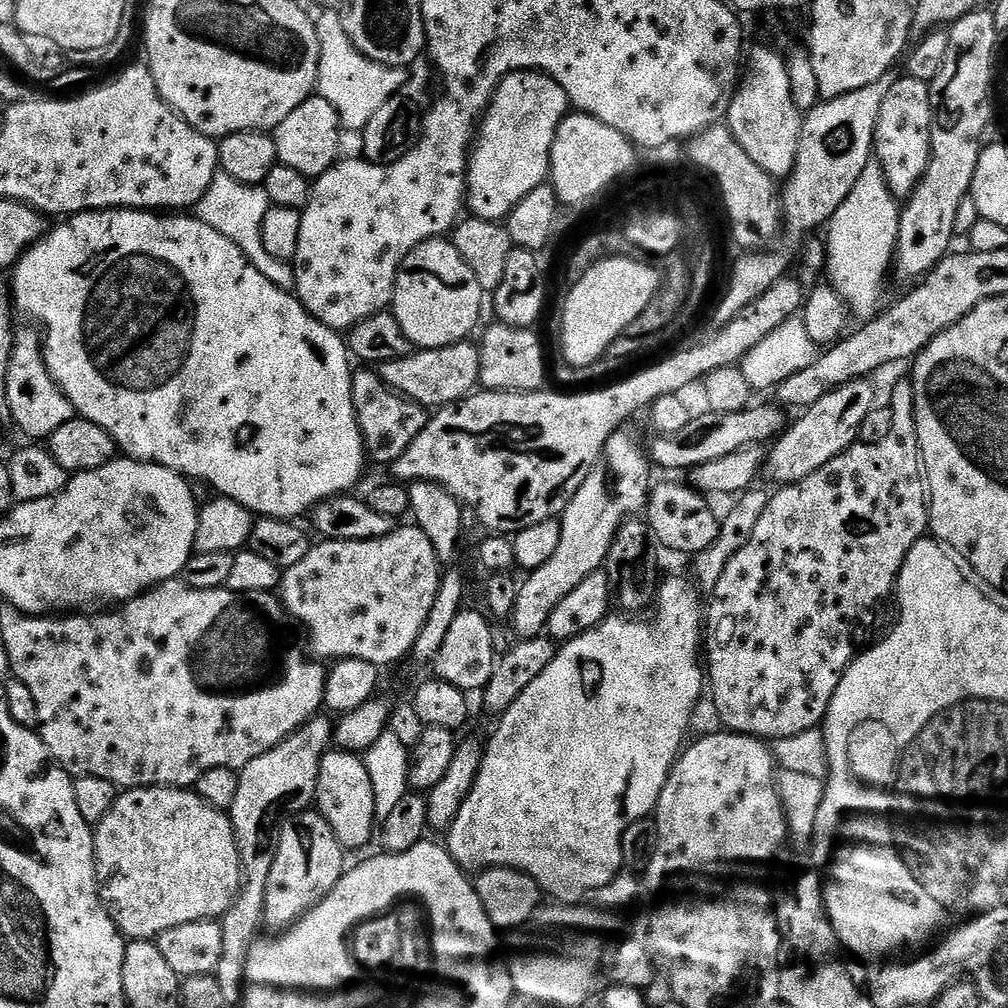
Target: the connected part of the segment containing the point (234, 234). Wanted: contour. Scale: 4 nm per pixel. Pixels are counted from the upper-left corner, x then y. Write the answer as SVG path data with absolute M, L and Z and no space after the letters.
M217 171L214 182L210 182L206 194L202 194L197 202L194 215L196 219L206 222L210 230L218 230L218 234L230 238L230 242L234 242L234 246L238 246L238 250L242 250L248 261L262 274L266 274L274 286L292 292L296 287L295 267L287 260L273 258L262 242L262 218L266 218L269 207L268 195L263 186L238 182L238 178L230 178L230 174Z

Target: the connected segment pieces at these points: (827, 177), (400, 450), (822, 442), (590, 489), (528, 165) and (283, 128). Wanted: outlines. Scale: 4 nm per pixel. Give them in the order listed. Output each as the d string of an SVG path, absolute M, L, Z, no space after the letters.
M887 74L841 97L821 99L803 117L797 157L780 192L782 228L790 239L803 241L816 232L815 228L823 229L838 206L846 202L846 194L854 190L854 182L858 182L862 170L873 163L878 110L882 110L882 101L890 94L892 81L893 77Z
M360 366L352 374L352 397L354 410L360 423L360 432L364 436L364 447L369 461L391 466L402 454L406 454L406 446L422 434L422 430L430 419L429 409L415 404L398 392L393 392L384 384L379 371L368 366Z
M867 379L855 380L835 388L785 427L766 452L766 472L777 480L777 485L797 484L802 478L810 478L814 470L822 470L826 462L838 458L838 454L859 441L862 422L877 403L876 392L868 383Z
M628 430L615 432L608 439L598 462L590 470L586 482L582 482L582 486L578 486L574 498L570 498L566 510L559 517L562 542L558 542L558 550L554 550L553 556L550 557L550 562L546 562L546 566L538 566L533 572L527 573L523 577L525 580L522 580L519 585L520 593L510 617L512 628L517 632L515 635L519 639L529 640L541 635L548 627L548 619L554 606L558 606L558 602L562 602L562 598L566 598L566 594L570 594L570 590L574 590L574 586L578 586L578 582L582 582L582 578L601 571L605 567L608 551L616 537L616 531L620 529L625 520L639 517L648 507L648 494L654 487L652 472L654 473L654 468L650 463L645 445L643 443L640 445L628 433Z
M512 72L496 87L496 93L478 125L472 151L468 157L466 208L483 220L503 221L537 186L549 179L552 171L552 143L560 121L569 115L568 95L544 72Z
M313 94L308 97L306 102L302 102L302 106L298 106L298 110L286 114L284 121L274 129L277 161L298 170L298 174L303 176L309 178L321 176L327 168L331 168L333 164L337 163L338 157L341 155L341 153L339 154L340 136L342 137L340 119L334 106L330 106L330 102L323 100L319 94Z

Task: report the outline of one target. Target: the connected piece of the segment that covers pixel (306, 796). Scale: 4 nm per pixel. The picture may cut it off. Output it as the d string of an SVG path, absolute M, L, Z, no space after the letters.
M317 714L303 724L298 730L294 730L278 746L266 750L266 754L258 754L254 762L250 762L245 768L239 769L240 781L238 782L238 794L234 798L230 809L232 829L236 835L236 845L240 851L240 892L232 904L229 912L219 917L218 923L222 930L222 958L218 958L218 966L214 973L218 982L219 992L223 996L225 1005L234 1006L243 996L244 976L248 951L252 941L257 937L264 924L264 907L266 906L266 882L270 879L270 870L274 867L274 854L278 850L276 841L278 829L290 816L298 812L309 811L313 807L318 786L318 774L320 773L320 760L324 753L329 751L334 740L334 720L331 715Z

